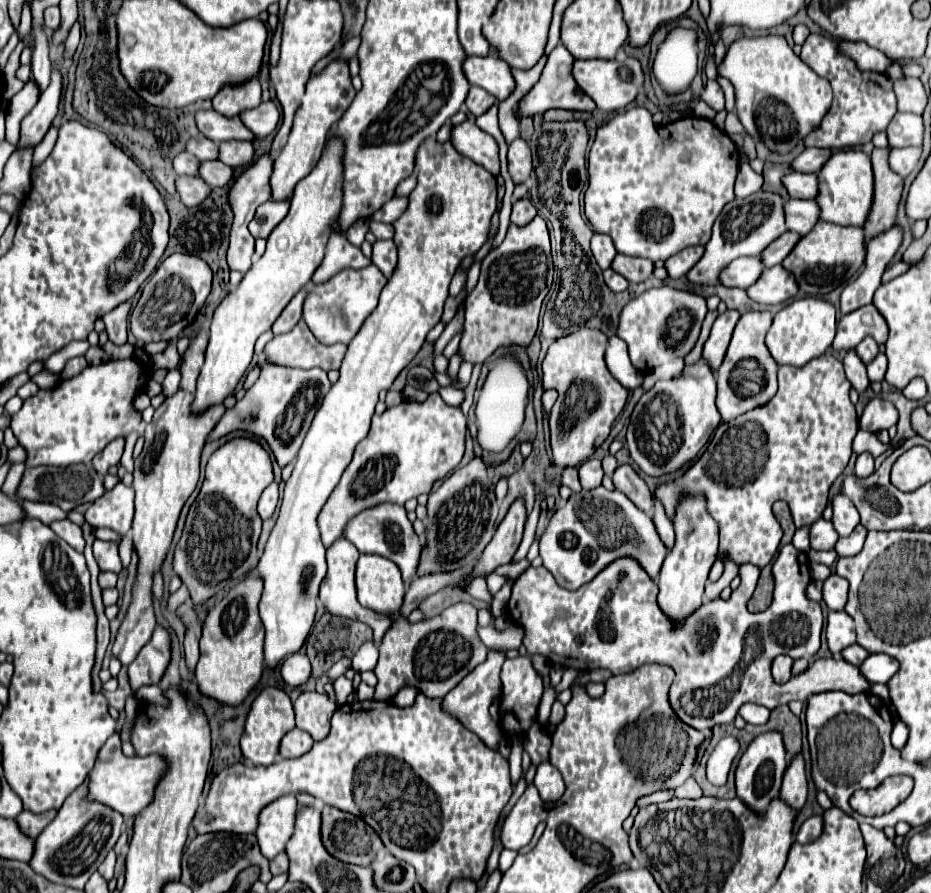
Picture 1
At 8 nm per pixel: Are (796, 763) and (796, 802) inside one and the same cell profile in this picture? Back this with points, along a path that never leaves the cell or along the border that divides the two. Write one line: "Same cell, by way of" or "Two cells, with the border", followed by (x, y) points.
Same cell, by way of (793, 802)

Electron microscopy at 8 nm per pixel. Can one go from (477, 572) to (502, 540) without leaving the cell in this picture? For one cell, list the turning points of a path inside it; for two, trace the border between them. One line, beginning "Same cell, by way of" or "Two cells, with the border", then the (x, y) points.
Same cell, by way of (488, 555)

